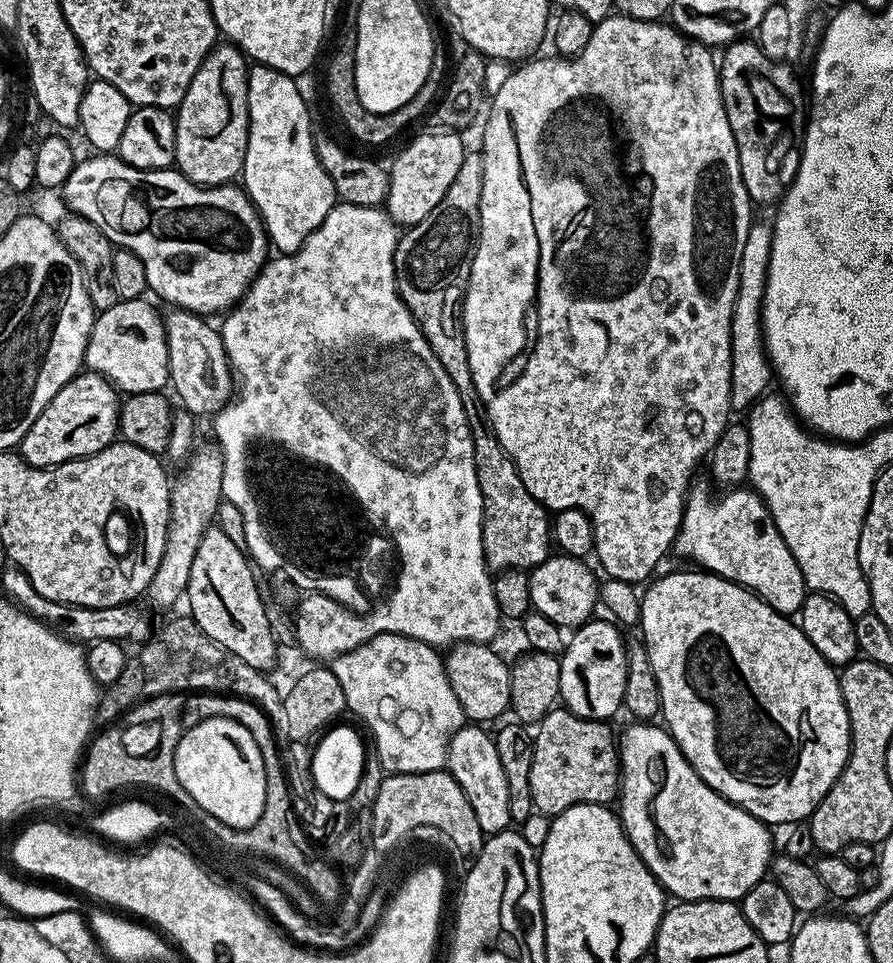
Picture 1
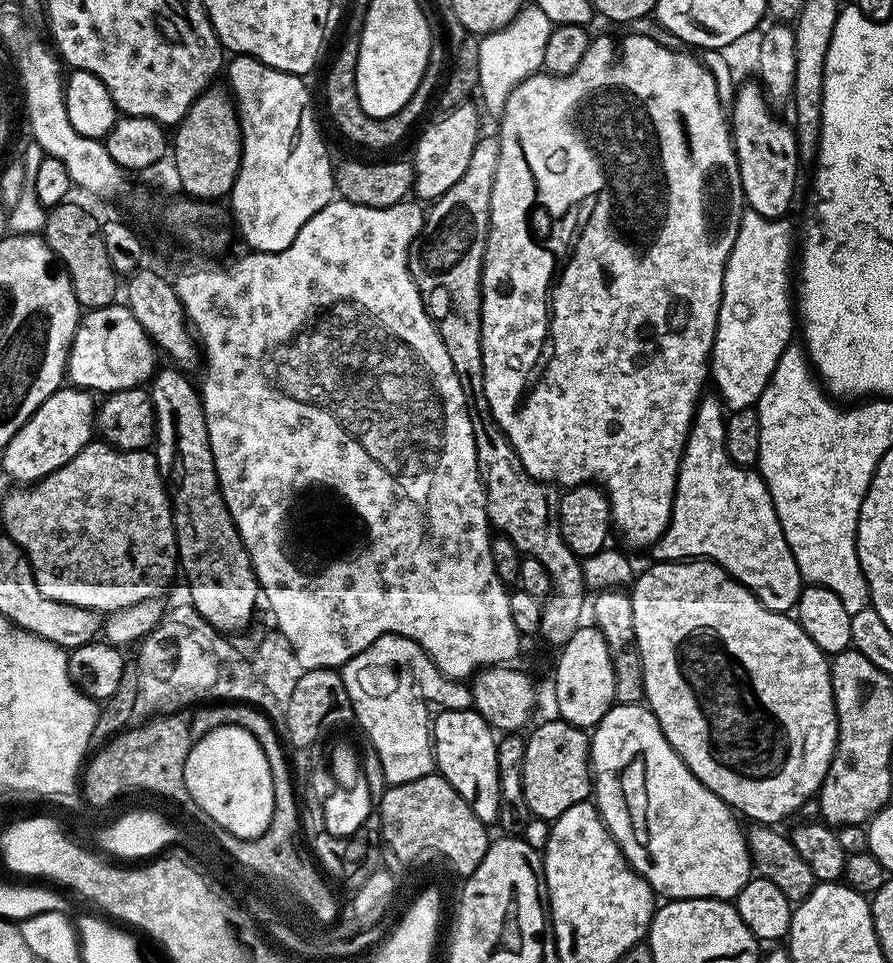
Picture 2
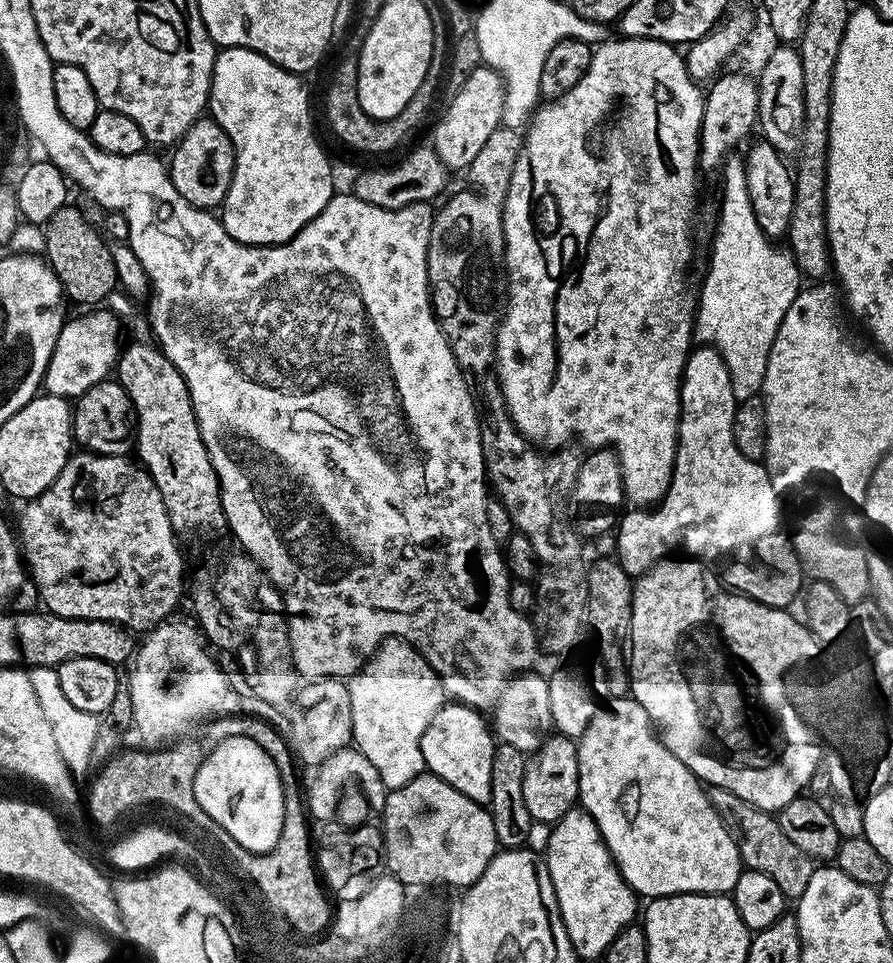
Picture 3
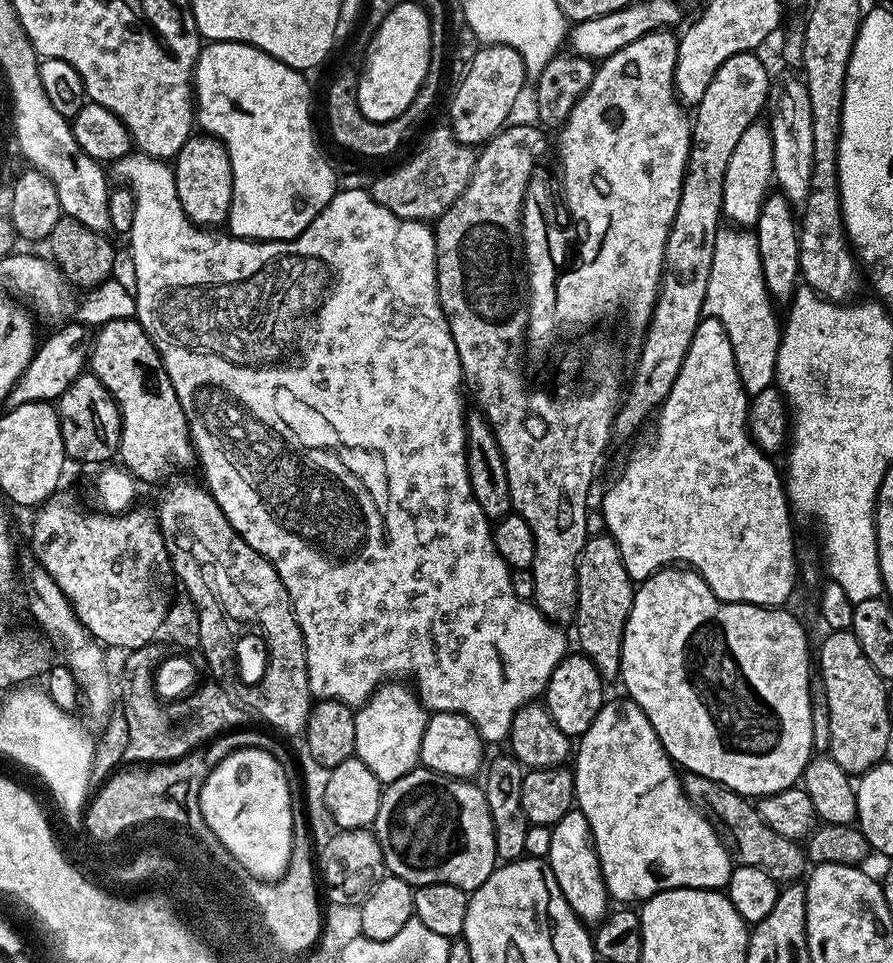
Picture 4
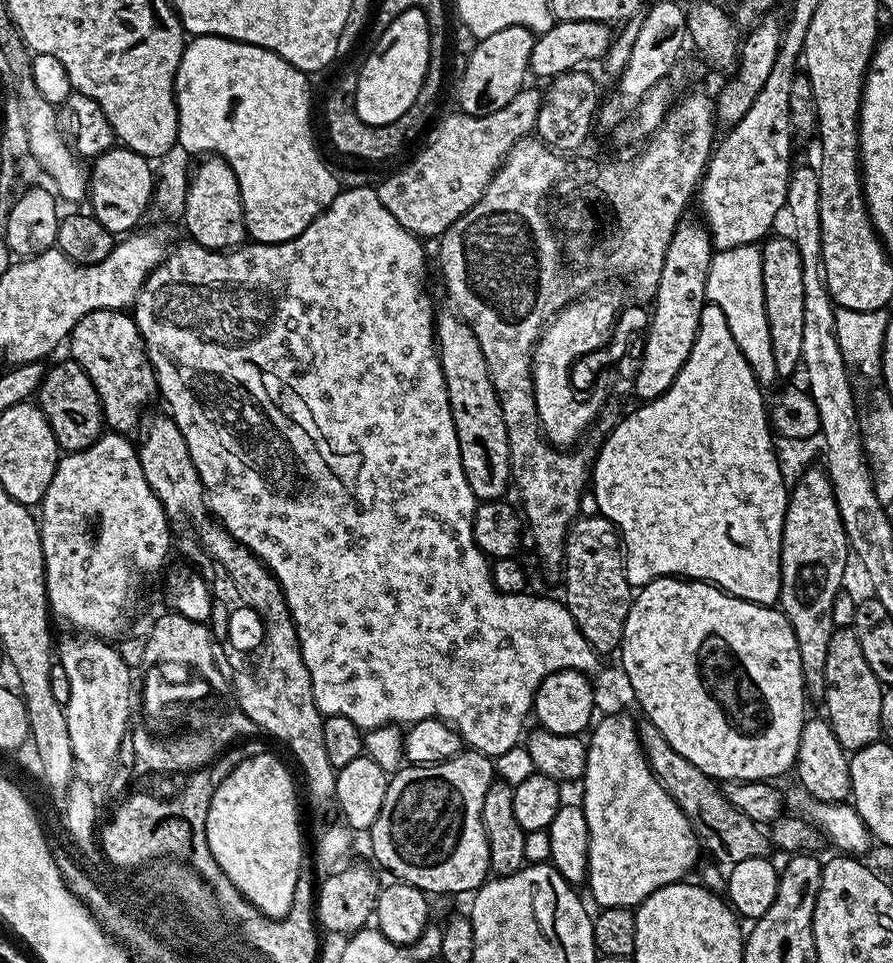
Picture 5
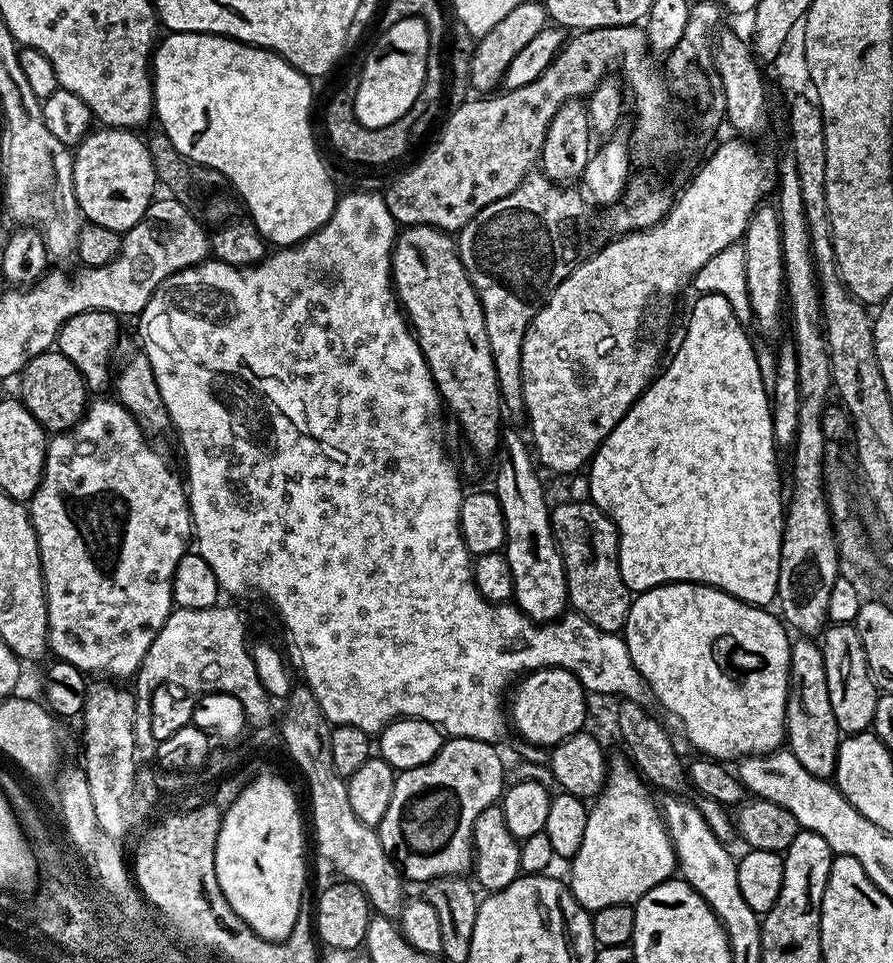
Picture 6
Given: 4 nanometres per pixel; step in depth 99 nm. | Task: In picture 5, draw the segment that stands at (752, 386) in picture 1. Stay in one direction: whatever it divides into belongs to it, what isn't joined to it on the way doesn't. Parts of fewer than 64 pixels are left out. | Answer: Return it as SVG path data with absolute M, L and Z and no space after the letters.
M755 245L719 249L712 258L710 274L707 275L705 299L712 303L726 317L729 323L730 332L734 340L738 343L738 348L742 351L743 357L749 362L755 378L761 387L768 388L773 381L777 381L777 367L774 366L774 352L770 349L770 328L766 321L765 296L762 294L761 278L761 256L760 248Z

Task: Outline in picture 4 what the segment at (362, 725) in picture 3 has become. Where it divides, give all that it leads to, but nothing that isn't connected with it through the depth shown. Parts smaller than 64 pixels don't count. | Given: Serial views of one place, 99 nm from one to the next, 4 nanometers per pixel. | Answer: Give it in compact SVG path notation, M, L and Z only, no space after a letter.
M387 681L380 685L373 692L371 698L361 705L355 716L355 750L356 755L366 766L372 770L374 776L387 786L393 784L398 778L402 778L406 773L411 772L419 763L422 734L425 726L428 725L429 712L419 700L413 689L409 690L397 681Z

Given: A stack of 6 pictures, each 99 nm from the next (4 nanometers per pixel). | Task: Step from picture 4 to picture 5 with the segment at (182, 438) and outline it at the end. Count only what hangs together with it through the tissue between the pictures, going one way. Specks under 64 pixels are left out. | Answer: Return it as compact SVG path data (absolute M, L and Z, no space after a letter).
M96 309L74 326L71 344L71 359L86 370L90 382L94 382L94 390L98 390L105 425L113 432L132 434L136 423L137 428L141 423L140 411L158 396L156 372L149 362L147 348L135 319L124 310Z

